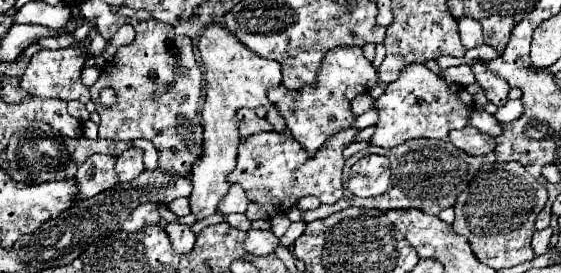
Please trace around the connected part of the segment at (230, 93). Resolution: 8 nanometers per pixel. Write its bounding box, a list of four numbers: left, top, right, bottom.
[190,23,284,219]

